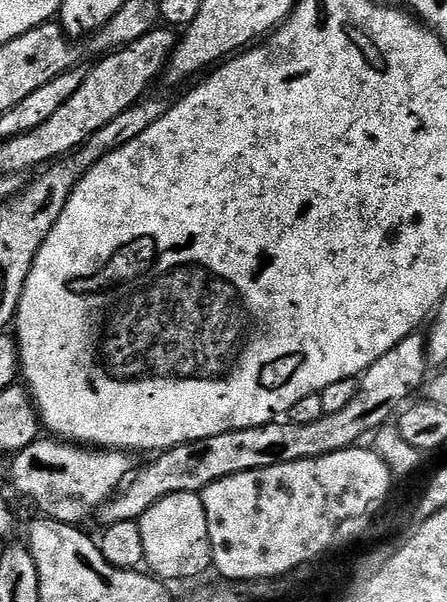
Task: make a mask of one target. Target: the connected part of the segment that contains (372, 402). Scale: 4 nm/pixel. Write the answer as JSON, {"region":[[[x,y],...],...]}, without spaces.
{"region":[[[420,333],[407,335],[398,345],[394,345],[394,349],[390,349],[390,353],[374,361],[374,365],[359,376],[356,396],[340,413],[325,415],[314,423],[277,421],[242,431],[227,431],[218,437],[201,439],[194,449],[188,445],[173,447],[153,458],[156,460],[136,480],[133,478],[119,494],[109,499],[100,508],[98,519],[104,522],[105,528],[116,523],[131,523],[140,520],[151,507],[158,505],[158,501],[171,495],[200,495],[210,485],[235,475],[300,463],[303,459],[321,459],[324,455],[346,451],[357,446],[363,435],[371,436],[385,426],[391,420],[388,418],[392,414],[393,418],[413,398],[411,395],[420,386],[425,386],[424,374],[428,370],[430,364],[425,336],[420,336]]]}

